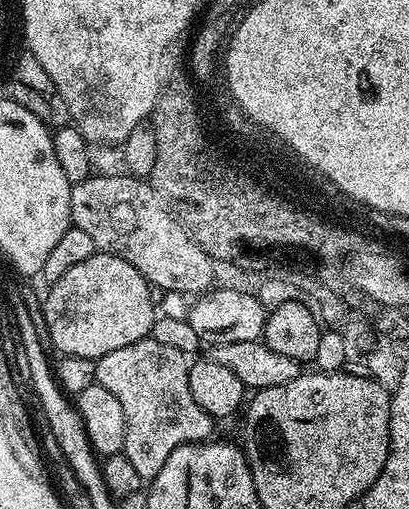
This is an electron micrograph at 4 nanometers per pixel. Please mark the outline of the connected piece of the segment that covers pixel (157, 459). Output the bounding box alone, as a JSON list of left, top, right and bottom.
[96,336,215,479]

